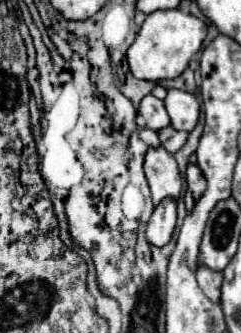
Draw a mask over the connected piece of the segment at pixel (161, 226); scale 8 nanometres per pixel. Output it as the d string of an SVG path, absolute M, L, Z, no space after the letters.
M166 197L154 207L154 213L146 225L146 237L152 245L166 245L176 227L176 199Z

